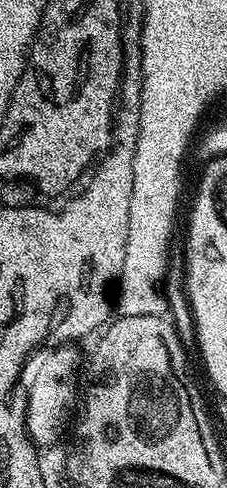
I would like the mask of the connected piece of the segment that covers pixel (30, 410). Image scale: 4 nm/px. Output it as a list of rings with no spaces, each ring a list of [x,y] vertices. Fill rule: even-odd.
[[[61,346],[45,351],[39,360],[40,365],[37,366],[36,373],[33,374],[32,380],[27,381],[28,398],[22,404],[22,428],[33,444],[44,449],[50,447],[64,431],[65,435],[73,423],[74,413],[78,408],[76,376],[78,380],[82,372],[82,356],[80,360],[80,352],[76,346]]]

